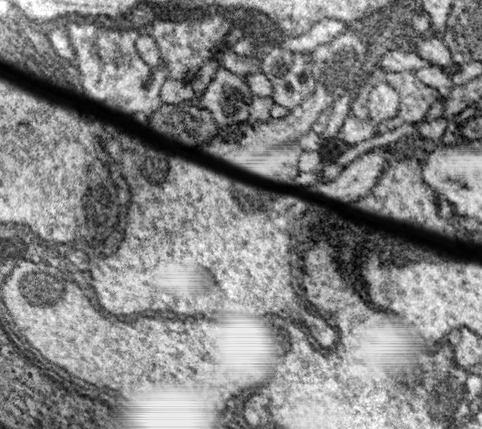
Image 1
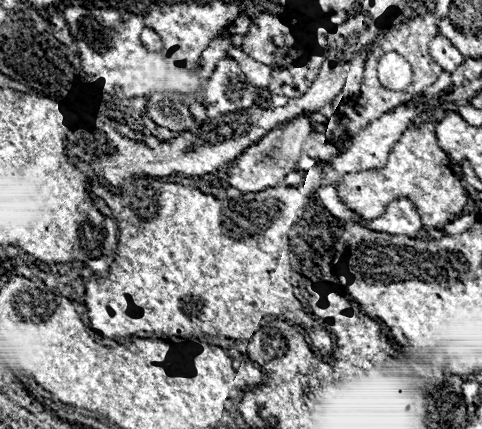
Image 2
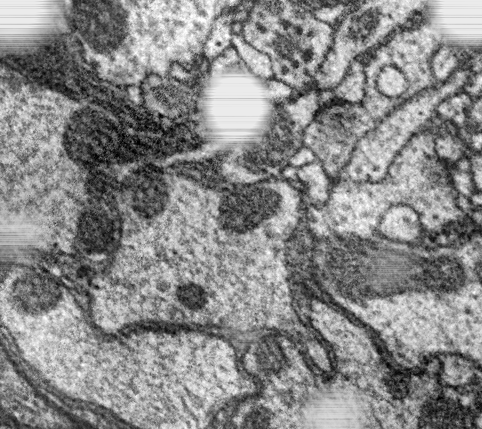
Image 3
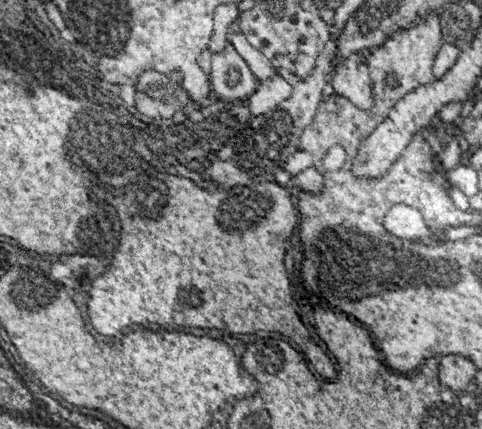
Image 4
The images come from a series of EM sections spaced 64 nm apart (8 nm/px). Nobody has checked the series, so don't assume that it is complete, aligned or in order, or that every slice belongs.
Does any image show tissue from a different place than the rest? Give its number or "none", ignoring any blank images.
none

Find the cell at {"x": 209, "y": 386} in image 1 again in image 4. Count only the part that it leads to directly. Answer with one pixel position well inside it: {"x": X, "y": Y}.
{"x": 166, "y": 385}

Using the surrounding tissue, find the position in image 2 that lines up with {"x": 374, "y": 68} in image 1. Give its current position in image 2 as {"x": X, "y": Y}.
{"x": 384, "y": 39}

